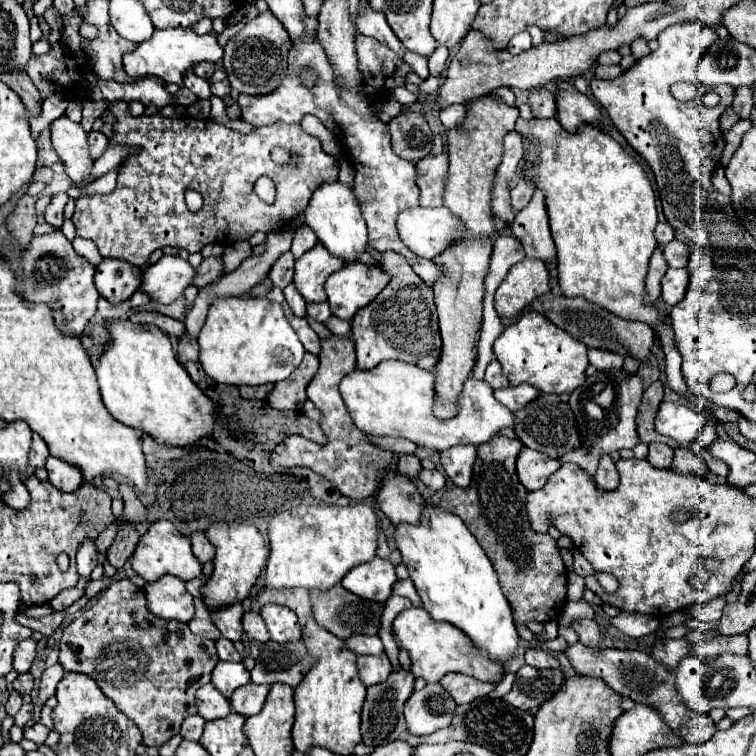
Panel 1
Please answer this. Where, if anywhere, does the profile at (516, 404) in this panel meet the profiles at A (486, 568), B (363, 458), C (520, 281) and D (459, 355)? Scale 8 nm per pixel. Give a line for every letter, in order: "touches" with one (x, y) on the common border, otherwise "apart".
A: apart
B: apart
C: apart
D: apart

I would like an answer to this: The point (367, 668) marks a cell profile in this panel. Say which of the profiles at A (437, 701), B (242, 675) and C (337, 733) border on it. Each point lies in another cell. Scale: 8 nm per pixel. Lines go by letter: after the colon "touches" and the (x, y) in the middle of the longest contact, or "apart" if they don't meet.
A: apart
B: apart
C: touches (357, 673)

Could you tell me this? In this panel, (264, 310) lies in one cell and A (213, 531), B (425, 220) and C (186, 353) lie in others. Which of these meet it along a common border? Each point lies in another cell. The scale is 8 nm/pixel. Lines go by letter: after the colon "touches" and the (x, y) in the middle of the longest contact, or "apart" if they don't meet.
A: apart
B: apart
C: touches (198, 350)

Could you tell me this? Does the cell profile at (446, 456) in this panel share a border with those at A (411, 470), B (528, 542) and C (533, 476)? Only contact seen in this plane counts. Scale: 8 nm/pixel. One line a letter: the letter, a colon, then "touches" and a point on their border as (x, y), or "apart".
A: apart
B: touches (472, 467)
C: apart

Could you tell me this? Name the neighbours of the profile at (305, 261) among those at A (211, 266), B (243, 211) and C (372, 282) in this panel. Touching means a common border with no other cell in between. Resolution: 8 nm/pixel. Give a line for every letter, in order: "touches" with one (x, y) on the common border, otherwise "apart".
A: apart
B: apart
C: touches (327, 279)

